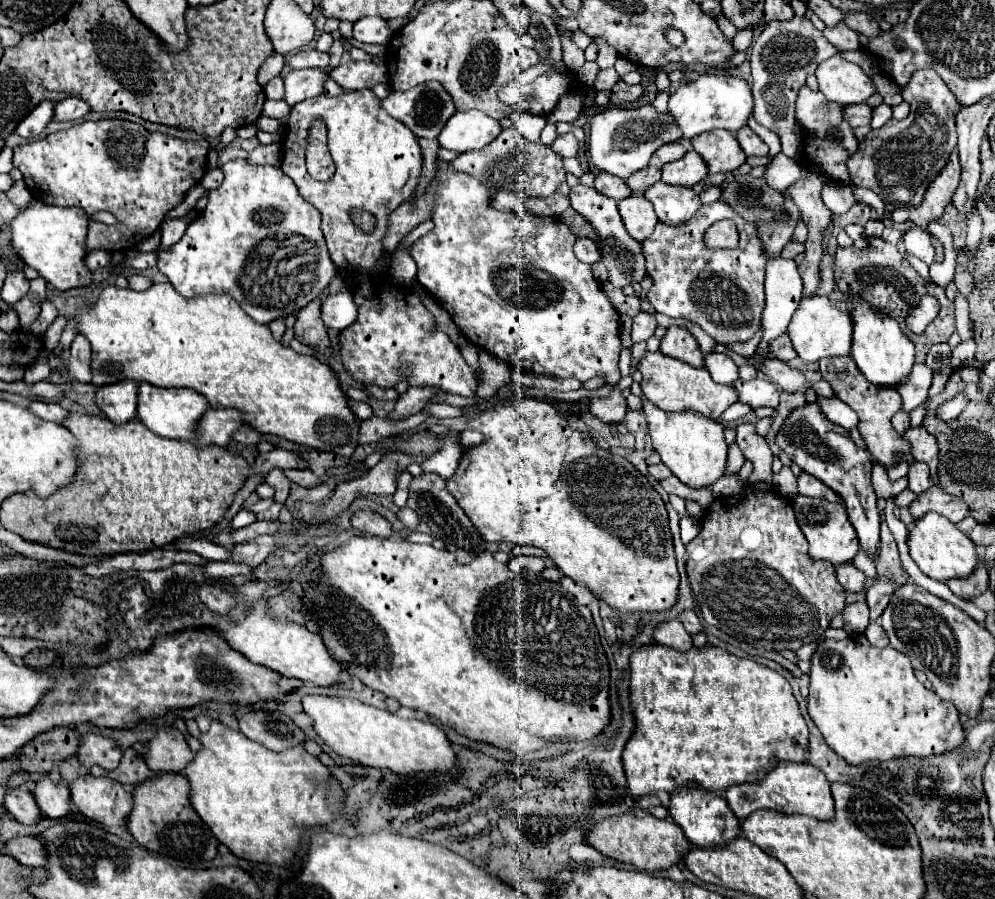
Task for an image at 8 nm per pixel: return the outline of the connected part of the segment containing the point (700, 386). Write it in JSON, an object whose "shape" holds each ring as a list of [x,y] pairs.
{"shape":[[[646,351],[644,357],[636,363],[636,369],[642,373],[642,391],[646,395],[648,401],[652,401],[656,407],[664,409],[664,411],[684,411],[684,409],[692,409],[698,411],[710,419],[720,419],[720,415],[738,401],[736,391],[728,385],[718,385],[712,381],[710,373],[704,367],[692,367],[684,361],[666,357],[664,353],[656,351],[650,353]]]}

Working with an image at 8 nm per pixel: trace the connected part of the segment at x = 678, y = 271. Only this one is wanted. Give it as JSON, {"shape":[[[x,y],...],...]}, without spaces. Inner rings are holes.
{"shape":[[[722,201],[702,205],[696,217],[678,227],[658,223],[654,233],[642,241],[642,249],[646,271],[654,281],[648,301],[658,313],[698,323],[722,345],[748,341],[760,329],[764,309],[764,249],[756,235],[756,225],[746,223],[728,205]],[[720,219],[732,219],[736,223],[740,235],[736,249],[706,247],[704,231]]]}

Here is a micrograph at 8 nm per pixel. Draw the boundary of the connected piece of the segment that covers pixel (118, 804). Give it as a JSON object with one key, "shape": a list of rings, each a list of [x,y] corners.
{"shape":[[[80,775],[70,783],[72,803],[82,815],[108,827],[124,825],[130,809],[132,795],[114,779]]]}

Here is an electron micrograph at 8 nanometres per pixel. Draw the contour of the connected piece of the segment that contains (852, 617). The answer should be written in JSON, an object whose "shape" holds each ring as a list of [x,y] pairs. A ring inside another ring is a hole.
{"shape":[[[852,603],[852,605],[846,605],[844,611],[844,631],[848,635],[862,635],[864,629],[868,627],[870,623],[870,617],[868,617],[868,605],[866,603]]]}

